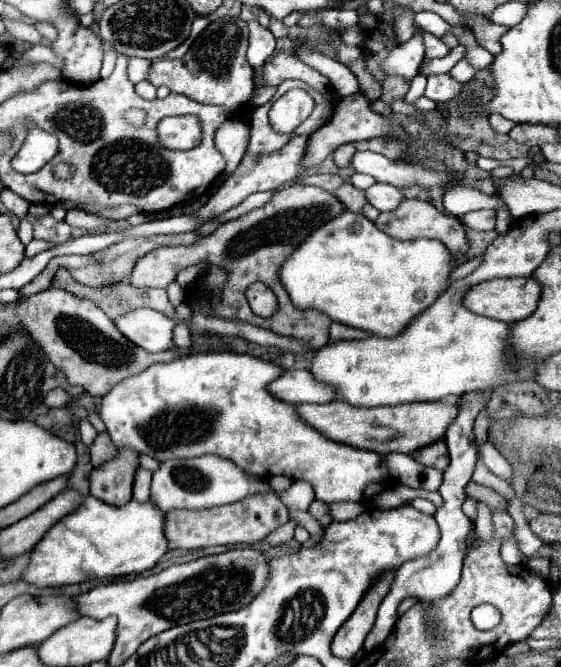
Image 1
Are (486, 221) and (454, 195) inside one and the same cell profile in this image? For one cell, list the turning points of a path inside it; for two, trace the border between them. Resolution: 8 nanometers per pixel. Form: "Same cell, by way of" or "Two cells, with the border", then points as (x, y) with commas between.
Two cells, with the border (460, 218), (467, 214), (467, 212), (472, 212), (475, 210), (491, 209), (496, 211)

